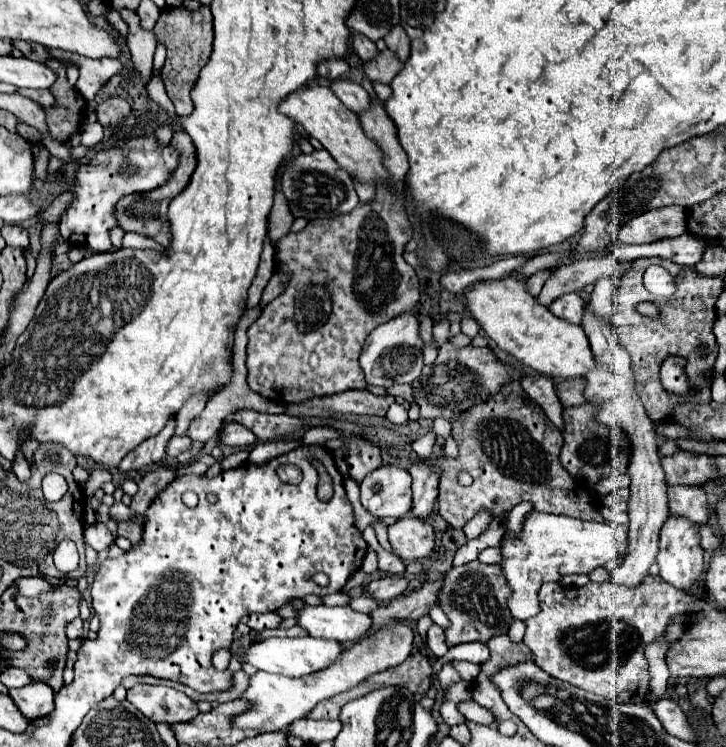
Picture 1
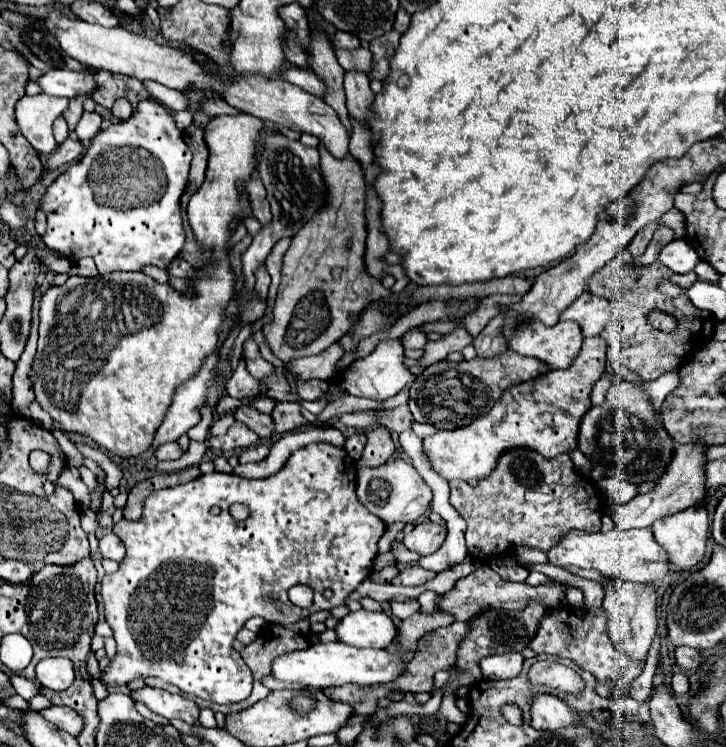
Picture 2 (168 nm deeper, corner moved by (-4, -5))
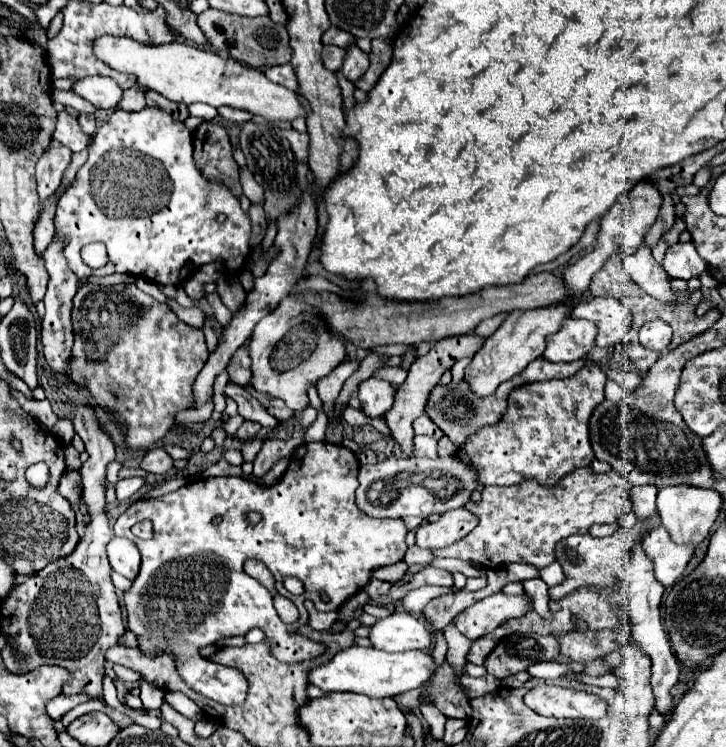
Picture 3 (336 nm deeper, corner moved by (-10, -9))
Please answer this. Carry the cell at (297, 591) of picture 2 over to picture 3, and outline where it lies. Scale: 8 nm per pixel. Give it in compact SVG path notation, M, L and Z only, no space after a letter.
M306 600L304 606L309 612L309 626L313 630L329 630L331 624L337 620L337 612L317 612L311 600Z

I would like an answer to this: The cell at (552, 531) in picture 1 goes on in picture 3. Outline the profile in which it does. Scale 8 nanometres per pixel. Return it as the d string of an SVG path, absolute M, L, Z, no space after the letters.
M663 526L647 532L641 540L641 546L643 546L643 552L653 562L655 578L663 586L671 586L683 574L689 558L693 556L691 546L673 544Z

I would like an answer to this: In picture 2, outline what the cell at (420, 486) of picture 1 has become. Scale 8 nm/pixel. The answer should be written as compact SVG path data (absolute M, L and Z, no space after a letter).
M601 336L585 338L583 350L567 370L551 370L545 376L537 376L519 386L505 390L493 410L473 424L457 430L439 430L437 434L423 440L425 452L433 468L445 480L483 480L487 478L501 454L513 448L529 448L539 452L543 458L555 458L563 452L577 448L579 422L591 408L593 384L605 372L607 344Z

